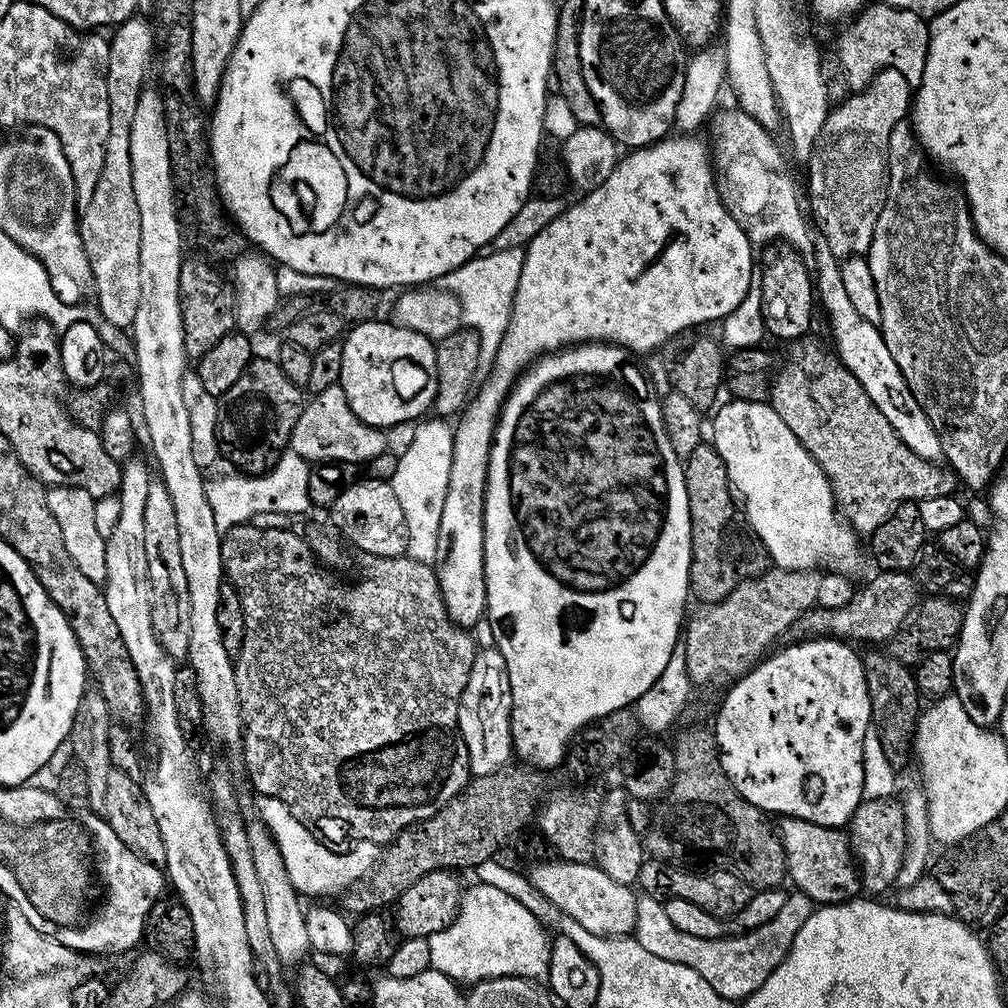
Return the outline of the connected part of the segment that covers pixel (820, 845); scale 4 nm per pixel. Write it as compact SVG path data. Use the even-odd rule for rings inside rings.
M784 818L778 824L778 835L783 841L786 857L786 868L792 871L792 880L797 884L799 891L809 896L814 902L847 901L855 897L858 876L848 869L849 861L839 853L838 846L834 845L829 835L832 829L812 825L803 818ZM794 819L794 820L790 820ZM788 862L788 864L787 864ZM827 896L829 896L827 898Z

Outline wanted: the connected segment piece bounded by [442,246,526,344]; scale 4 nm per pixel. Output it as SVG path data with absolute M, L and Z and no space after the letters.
M516 246L507 250L496 250L496 260L500 260L500 280L496 280L496 272L488 268L488 254L481 255L480 258L484 264L475 264L472 260L462 265L458 271L443 277L442 284L460 300L464 308L464 324L469 329L480 332L480 336L488 336L488 340L496 344L496 308L504 312L504 324L511 327L518 308L518 304L512 301L512 288L518 288L516 276L526 274L520 271L520 256L516 256Z

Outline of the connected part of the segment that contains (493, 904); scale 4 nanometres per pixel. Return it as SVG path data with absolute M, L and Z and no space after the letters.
M486 884L474 886L467 893L467 906L459 918L450 927L428 937L431 969L466 984L472 978L472 971L478 974L488 966L498 972L503 969L518 972L551 963L551 939L548 940L545 928L537 916L523 905L524 902Z

